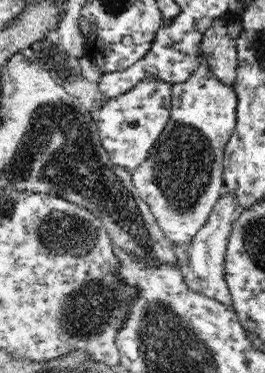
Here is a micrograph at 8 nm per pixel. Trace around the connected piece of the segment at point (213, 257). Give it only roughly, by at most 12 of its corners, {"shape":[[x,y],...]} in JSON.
{"shape":[[222,195],[188,244],[184,283],[228,307],[224,259],[238,199]]}

